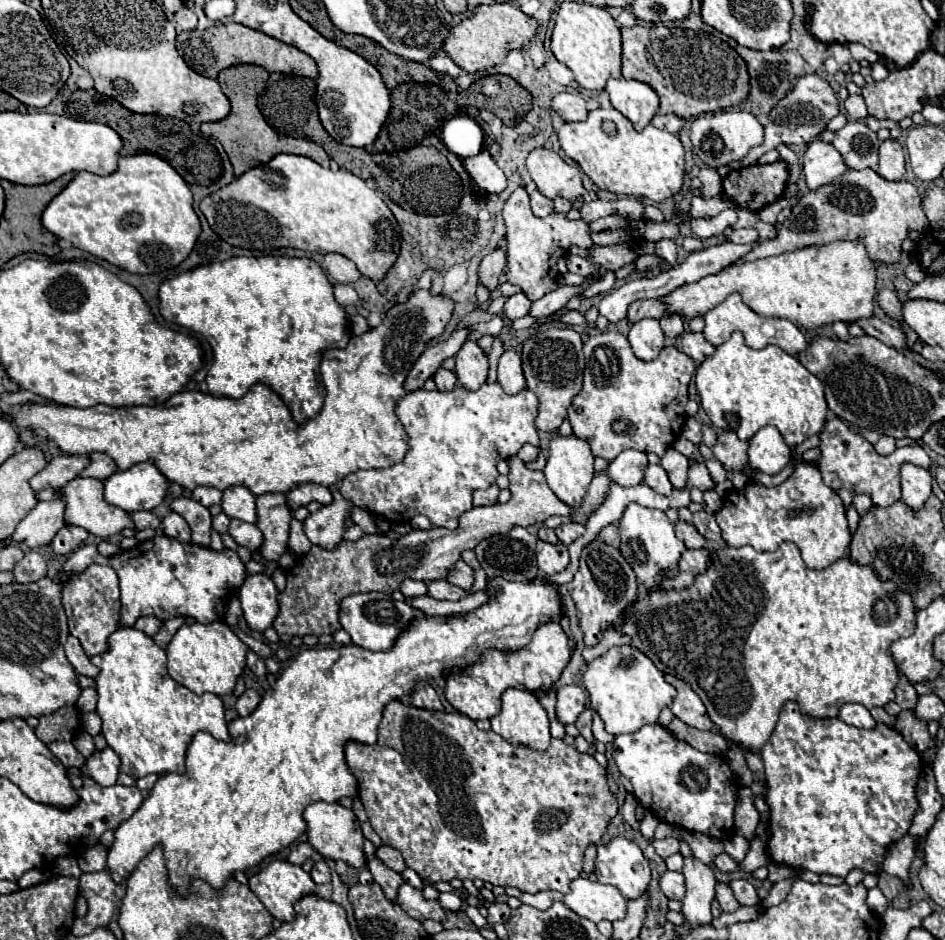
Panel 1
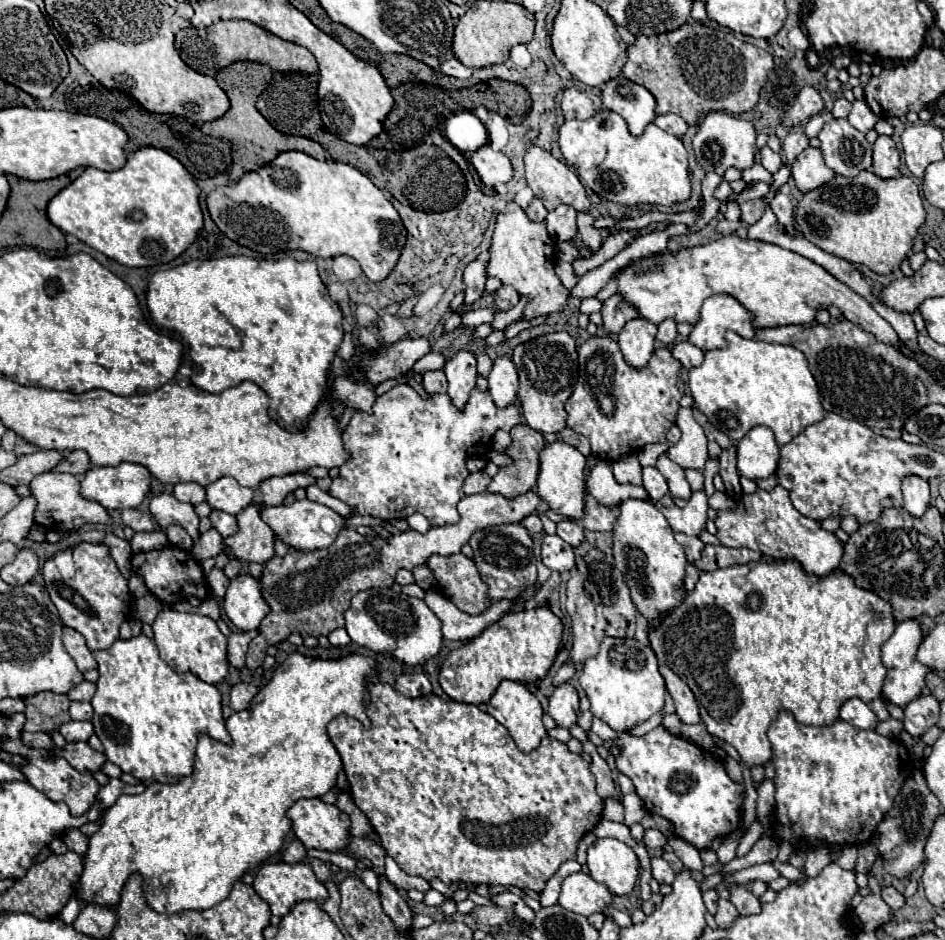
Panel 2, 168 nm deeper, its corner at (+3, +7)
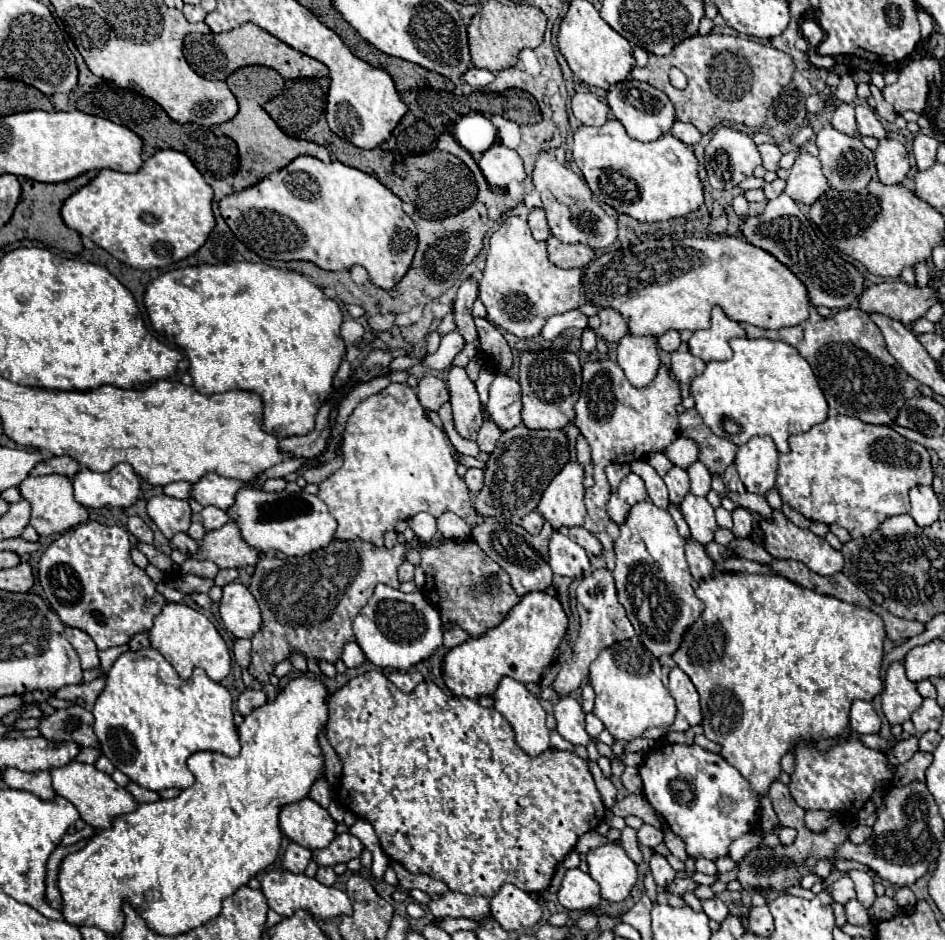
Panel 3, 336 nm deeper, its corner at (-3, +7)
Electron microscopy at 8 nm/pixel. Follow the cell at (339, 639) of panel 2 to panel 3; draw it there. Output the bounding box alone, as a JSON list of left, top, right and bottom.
[341,641,365,667]

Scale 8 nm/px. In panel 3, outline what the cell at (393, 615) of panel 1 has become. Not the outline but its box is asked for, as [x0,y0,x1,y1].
[353,585,443,669]

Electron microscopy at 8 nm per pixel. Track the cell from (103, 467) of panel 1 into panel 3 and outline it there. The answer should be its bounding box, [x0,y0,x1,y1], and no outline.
[31,457,79,477]

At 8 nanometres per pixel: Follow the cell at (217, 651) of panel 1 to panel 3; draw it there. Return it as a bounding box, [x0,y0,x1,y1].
[149,603,231,681]

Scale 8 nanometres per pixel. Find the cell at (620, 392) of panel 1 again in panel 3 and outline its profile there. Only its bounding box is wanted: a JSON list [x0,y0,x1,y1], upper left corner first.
[575,357,681,533]

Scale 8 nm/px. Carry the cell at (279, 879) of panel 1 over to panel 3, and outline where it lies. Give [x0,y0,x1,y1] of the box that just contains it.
[261,869,351,919]

